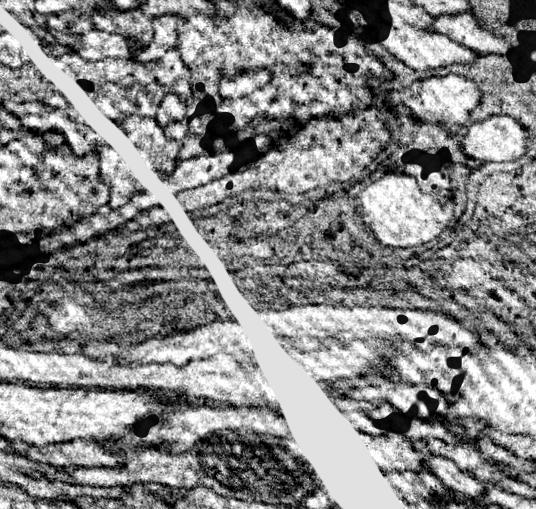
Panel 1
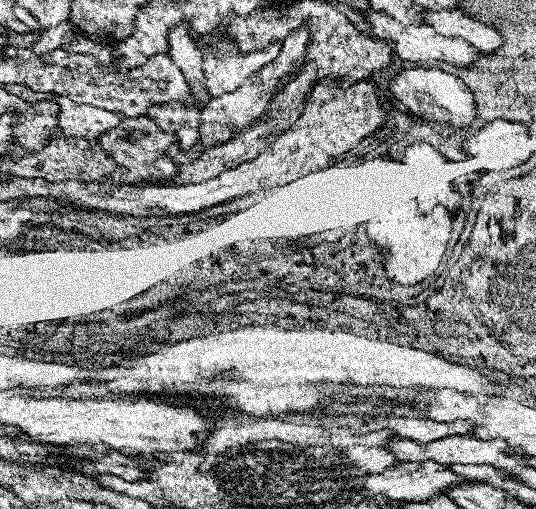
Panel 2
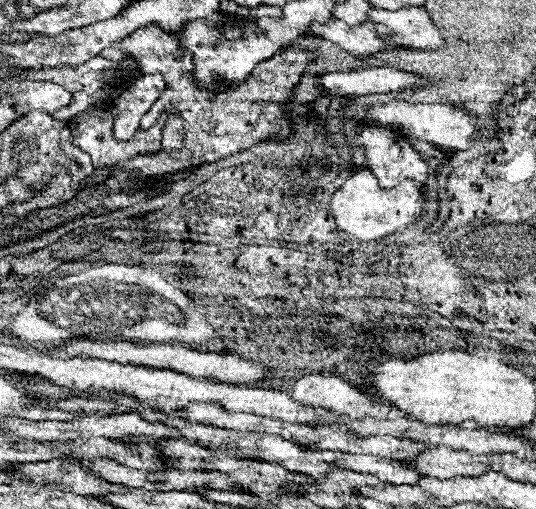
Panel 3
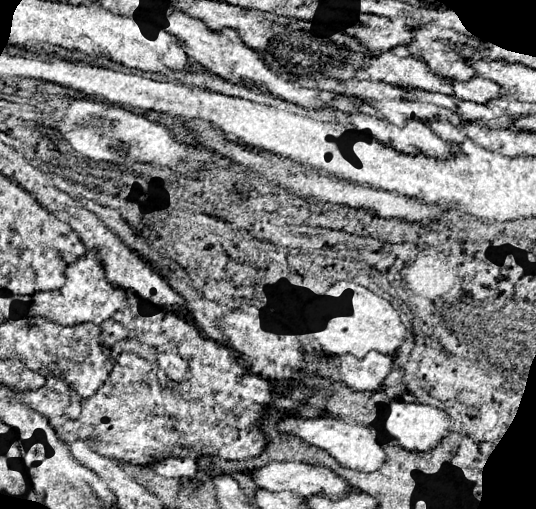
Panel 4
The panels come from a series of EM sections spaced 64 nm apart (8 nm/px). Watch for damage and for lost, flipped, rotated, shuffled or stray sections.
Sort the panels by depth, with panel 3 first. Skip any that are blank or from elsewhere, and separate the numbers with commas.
3, 4, 1, 2

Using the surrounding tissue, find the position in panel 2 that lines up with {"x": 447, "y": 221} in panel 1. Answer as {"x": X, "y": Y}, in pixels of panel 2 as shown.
{"x": 439, "y": 246}

